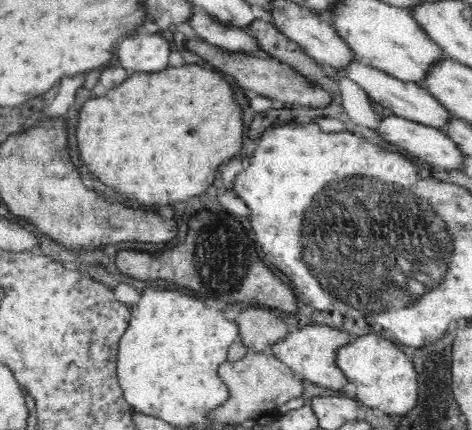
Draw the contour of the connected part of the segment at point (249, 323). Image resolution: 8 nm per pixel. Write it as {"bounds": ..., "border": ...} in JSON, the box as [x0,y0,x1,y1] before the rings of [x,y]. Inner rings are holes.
{"bounds":[235,305,290,352],"border":[[[251,305],[235,319],[238,335],[249,351],[262,352],[290,332],[281,318],[272,309]]]}

